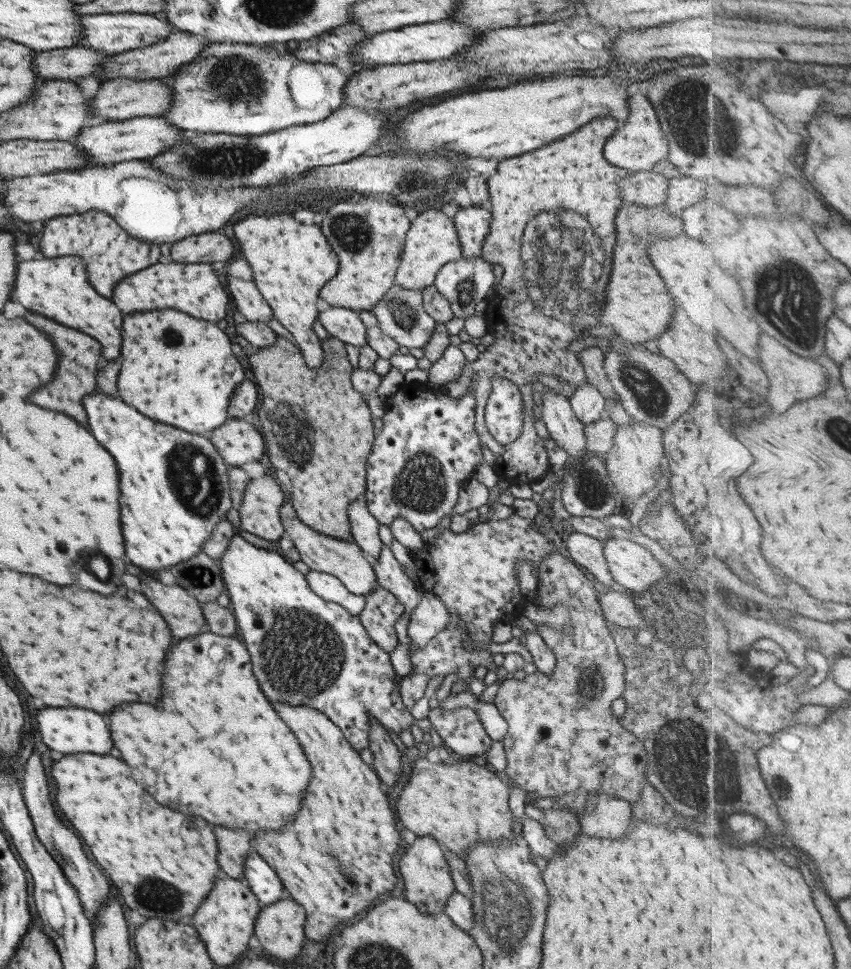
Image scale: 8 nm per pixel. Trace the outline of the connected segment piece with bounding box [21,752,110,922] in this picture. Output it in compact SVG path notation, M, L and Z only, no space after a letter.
M34 752L26 762L24 769L24 782L22 782L22 796L28 809L28 814L32 819L34 832L38 840L42 843L48 854L60 866L60 870L68 879L68 882L79 892L82 908L85 915L92 922L92 918L97 916L97 912L101 910L101 906L105 905L110 894L110 884L108 880L100 874L100 870L96 868L96 864L88 858L88 854L82 848L80 838L68 830L66 824L62 824L62 818L56 814L54 810L54 802L52 802L52 786L48 784L48 776L44 772L44 764L42 764L42 756L38 752Z

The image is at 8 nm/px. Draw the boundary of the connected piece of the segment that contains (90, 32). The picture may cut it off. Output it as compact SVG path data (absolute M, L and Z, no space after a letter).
M116 13L116 14L87 14L79 16L81 24L80 47L101 50L114 55L133 48L146 46L159 40L163 40L172 32L179 32L179 28L174 30L173 26L164 20L163 17L154 14L138 13Z

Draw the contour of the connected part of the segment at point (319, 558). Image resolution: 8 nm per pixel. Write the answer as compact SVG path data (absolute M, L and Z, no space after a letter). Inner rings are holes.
M281 512L281 523L285 530L285 536L293 540L300 561L304 562L311 570L336 576L348 592L354 595L367 597L377 587L377 577L371 566L371 560L366 556L363 550L353 541L345 541L336 537L326 536L320 531L312 530L307 524L304 524L294 512ZM375 583L375 588L372 584Z

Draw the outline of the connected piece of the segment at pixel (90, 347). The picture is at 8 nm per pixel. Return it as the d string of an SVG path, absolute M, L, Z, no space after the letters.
M26 312L24 318L32 326L40 328L42 332L46 332L52 338L52 342L56 344L58 352L60 352L60 360L58 360L58 368L56 368L54 378L46 386L38 388L30 396L32 402L42 406L42 408L56 410L56 412L62 412L66 416L72 416L80 424L87 424L88 417L83 407L83 396L88 393L98 393L96 375L99 364L102 362L102 345L96 339L80 332L78 329L62 326L62 324L50 320L50 318L44 318L44 316L36 314L36 312Z

